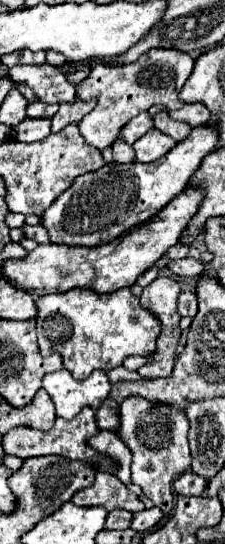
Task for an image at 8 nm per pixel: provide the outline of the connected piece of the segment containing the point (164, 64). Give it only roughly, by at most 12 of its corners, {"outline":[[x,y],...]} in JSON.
{"outline":[[151,49],[135,63],[93,65],[77,85],[97,99],[79,123],[105,149],[151,105],[181,109],[193,59]]}

